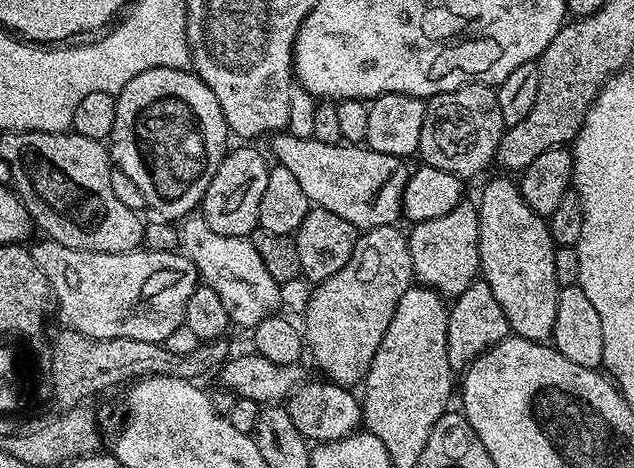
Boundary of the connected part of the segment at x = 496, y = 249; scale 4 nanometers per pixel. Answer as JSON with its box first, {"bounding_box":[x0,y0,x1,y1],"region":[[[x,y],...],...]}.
{"bounding_box":[477,174,560,341],"region":[[[499,174],[484,186],[477,207],[481,279],[493,290],[493,298],[497,298],[501,310],[505,310],[514,335],[550,341],[560,289],[553,266],[557,245],[551,239],[550,223],[523,201],[518,183],[507,174]]]}

